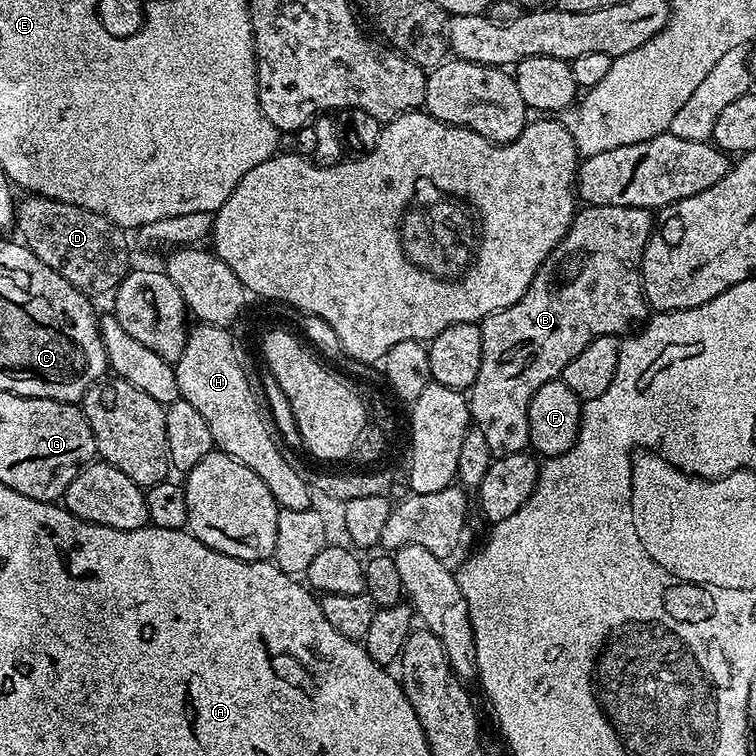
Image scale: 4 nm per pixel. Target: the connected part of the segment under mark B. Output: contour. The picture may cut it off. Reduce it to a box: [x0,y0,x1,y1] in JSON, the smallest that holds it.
[468,207,653,457]

